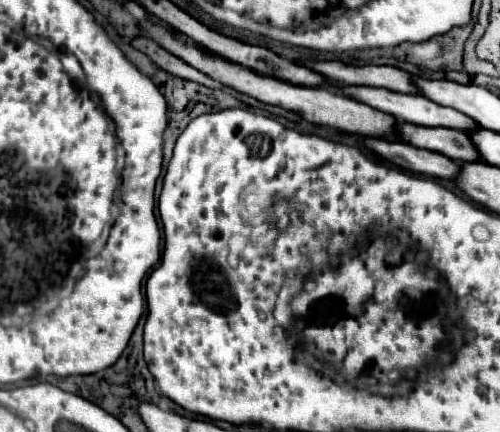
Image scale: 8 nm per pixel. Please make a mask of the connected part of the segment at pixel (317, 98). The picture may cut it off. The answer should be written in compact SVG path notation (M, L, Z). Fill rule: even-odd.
M141 21L141 29L145 31L145 35L151 35L163 49L171 51L173 55L177 55L179 59L183 59L185 63L189 63L191 67L207 73L209 77L241 91L241 93L247 93L263 103L271 103L271 105L279 105L283 109L289 109L289 111L295 111L299 113L301 117L305 117L307 121L311 123L317 123L317 125L327 125L327 127L333 127L341 133L349 133L349 135L359 135L359 137L379 137L379 139L397 139L397 125L399 121L389 115L389 113L383 113L383 111L377 111L357 99L351 99L347 95L341 95L333 89L317 89L317 87L297 87L297 85L291 85L291 83L281 83L279 79L273 79L273 77L263 77L263 75L257 75L255 71L249 71L249 69L243 69L241 65L237 63L231 63L223 57L217 57L209 51L203 51L195 45L189 45L189 43L183 43L183 41L173 41L173 37L165 37L165 33L161 33L161 29L157 29L155 25L149 25L149 21Z

